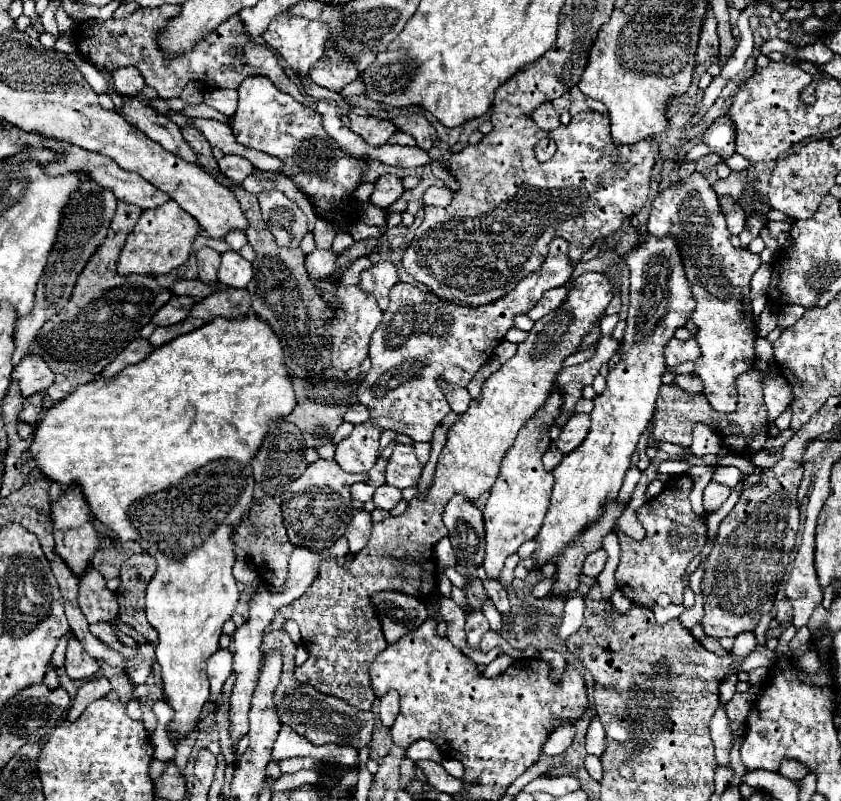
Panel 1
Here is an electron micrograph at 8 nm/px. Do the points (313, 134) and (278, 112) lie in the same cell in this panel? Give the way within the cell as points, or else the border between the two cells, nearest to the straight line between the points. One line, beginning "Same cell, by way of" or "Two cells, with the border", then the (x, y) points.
Same cell, by way of (300, 110)

